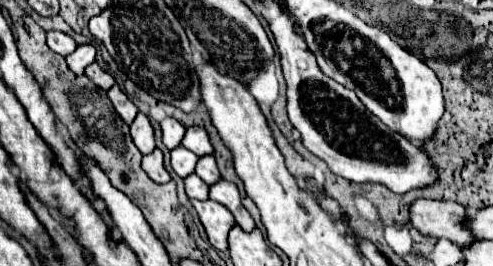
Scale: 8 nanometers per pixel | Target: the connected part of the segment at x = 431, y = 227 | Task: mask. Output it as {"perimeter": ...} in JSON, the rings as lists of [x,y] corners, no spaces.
{"perimeter":[[[416,199],[410,205],[410,223],[426,237],[444,237],[466,247],[474,237],[460,227],[460,221],[466,219],[466,209],[456,201],[430,201]]]}

